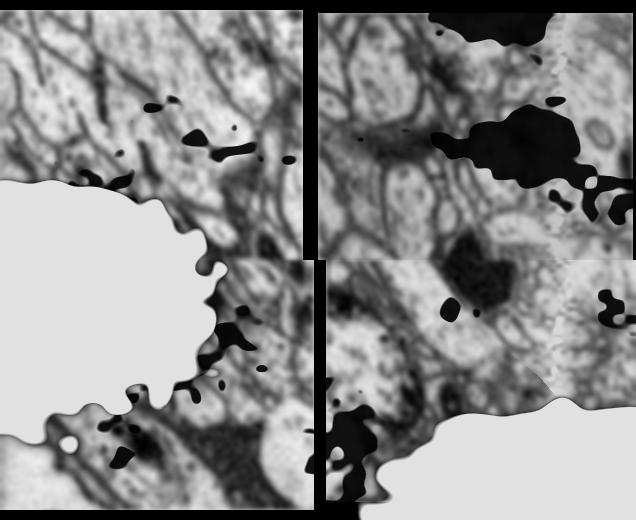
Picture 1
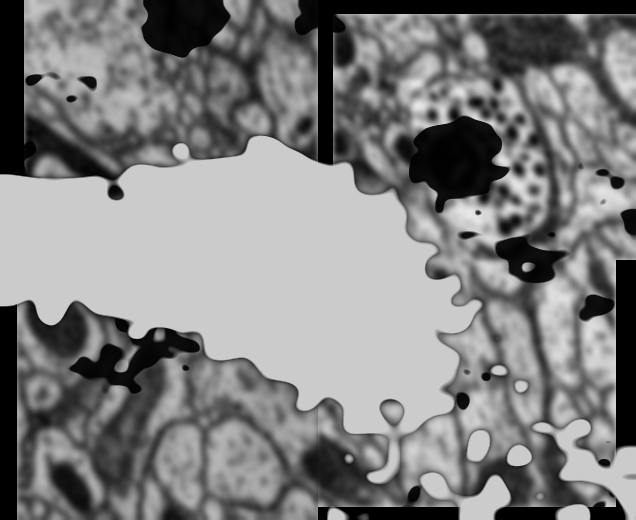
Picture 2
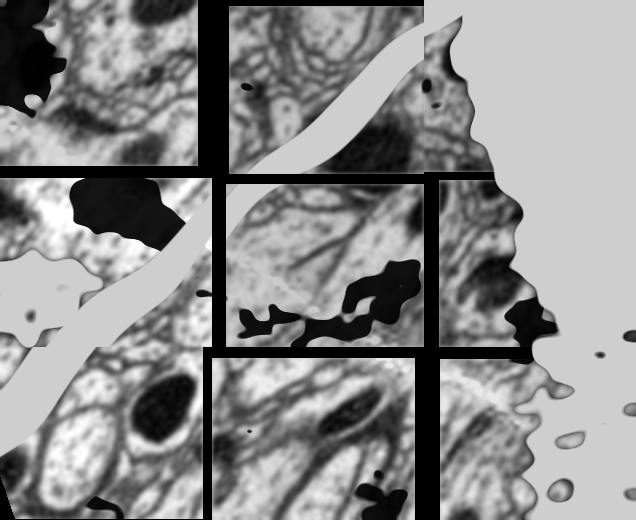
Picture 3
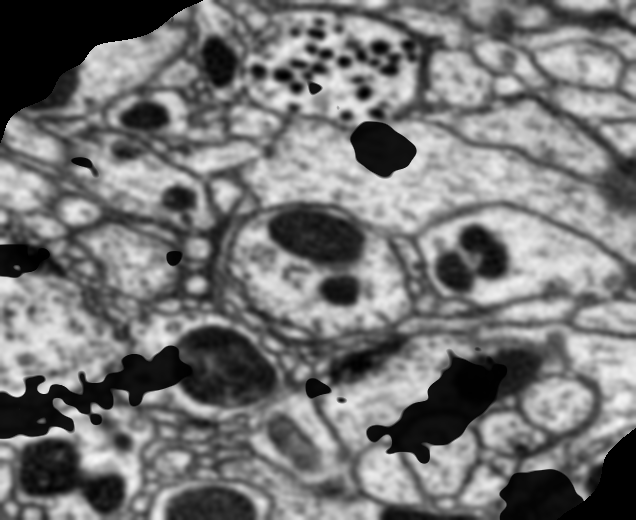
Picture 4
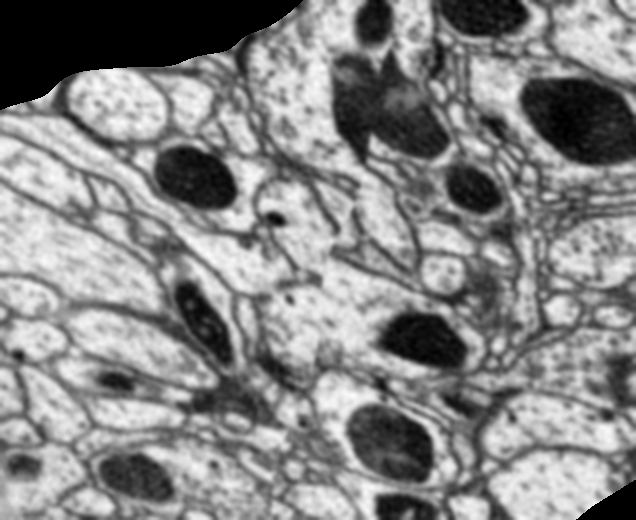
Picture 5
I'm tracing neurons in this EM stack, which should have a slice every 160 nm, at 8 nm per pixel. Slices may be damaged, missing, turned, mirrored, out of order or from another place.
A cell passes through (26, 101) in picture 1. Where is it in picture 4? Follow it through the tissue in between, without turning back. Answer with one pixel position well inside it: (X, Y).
(585, 64)

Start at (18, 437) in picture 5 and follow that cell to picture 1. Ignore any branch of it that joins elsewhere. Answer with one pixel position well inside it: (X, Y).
(47, 155)

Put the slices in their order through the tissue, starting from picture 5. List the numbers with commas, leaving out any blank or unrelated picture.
5, 3, 1, 2, 4

